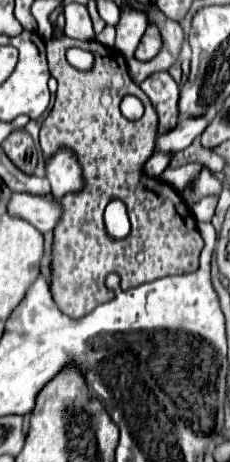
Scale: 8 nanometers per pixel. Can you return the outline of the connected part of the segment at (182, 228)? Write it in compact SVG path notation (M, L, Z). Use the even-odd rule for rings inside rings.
M61 36L47 42L47 62L51 76L59 82L59 90L55 94L55 106L41 126L41 148L45 158L61 146L73 148L79 156L87 182L83 192L66 194L61 200L65 214L55 228L51 294L67 316L81 318L95 306L115 298L115 294L105 286L105 276L111 272L121 276L121 290L129 290L171 274L195 272L199 268L203 238L197 232L193 212L183 202L179 192L165 182L143 174L141 170L153 152L157 138L157 116L147 94L131 82L123 54L97 42L79 42ZM71 46L95 54L95 66L91 72L75 70L65 60L65 50ZM125 94L135 94L141 98L145 106L141 120L131 122L121 114L119 104ZM140 192L141 196L154 192L155 198L139 198ZM111 198L121 198L129 208L131 232L127 238L111 238L105 232L101 214Z

